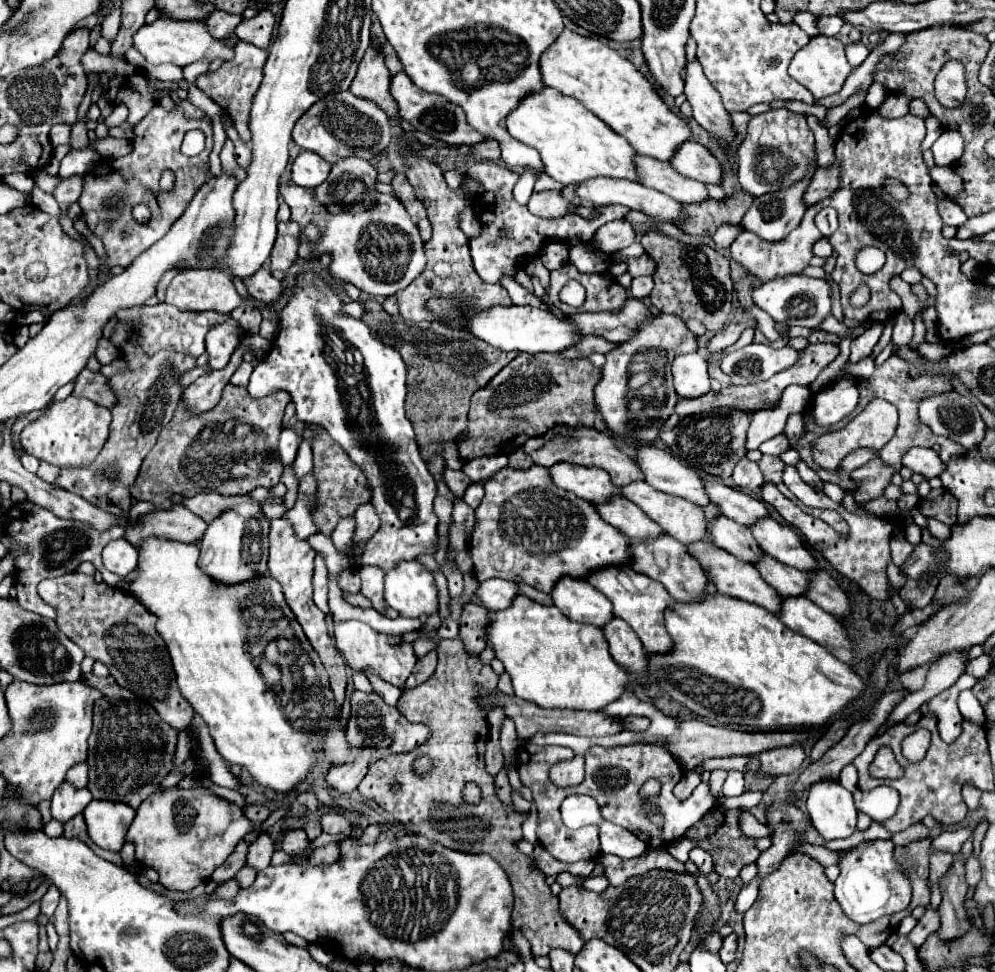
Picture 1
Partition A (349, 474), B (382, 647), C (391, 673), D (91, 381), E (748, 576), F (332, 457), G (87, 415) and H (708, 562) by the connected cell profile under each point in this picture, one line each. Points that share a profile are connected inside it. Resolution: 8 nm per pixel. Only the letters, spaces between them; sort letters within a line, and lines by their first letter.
A F
B C
D
E H
G

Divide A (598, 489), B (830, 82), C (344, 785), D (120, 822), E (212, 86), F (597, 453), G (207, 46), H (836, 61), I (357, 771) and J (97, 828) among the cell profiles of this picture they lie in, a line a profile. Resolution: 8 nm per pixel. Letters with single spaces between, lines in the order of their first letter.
A
B H
C I
D J
E
F
G

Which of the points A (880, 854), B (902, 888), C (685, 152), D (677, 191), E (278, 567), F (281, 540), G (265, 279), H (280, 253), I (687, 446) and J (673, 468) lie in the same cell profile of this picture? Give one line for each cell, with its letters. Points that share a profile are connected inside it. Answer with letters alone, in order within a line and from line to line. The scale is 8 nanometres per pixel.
A B
C
D
E F
G
H
I
J

